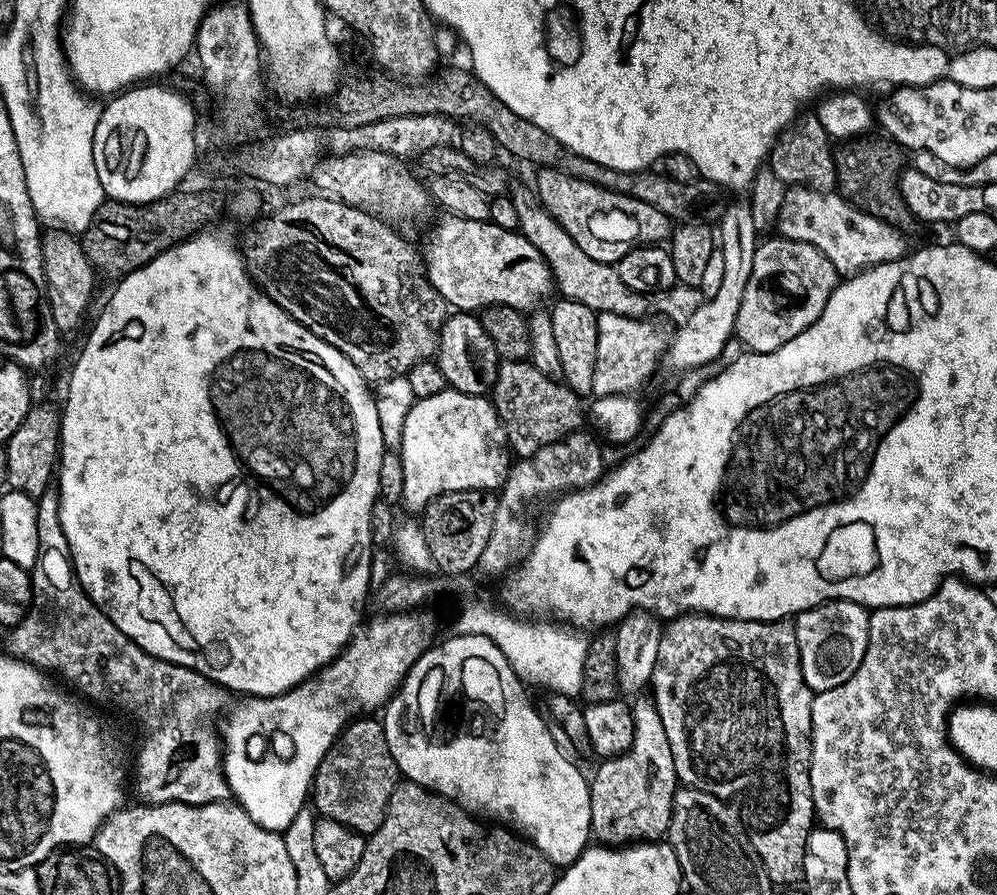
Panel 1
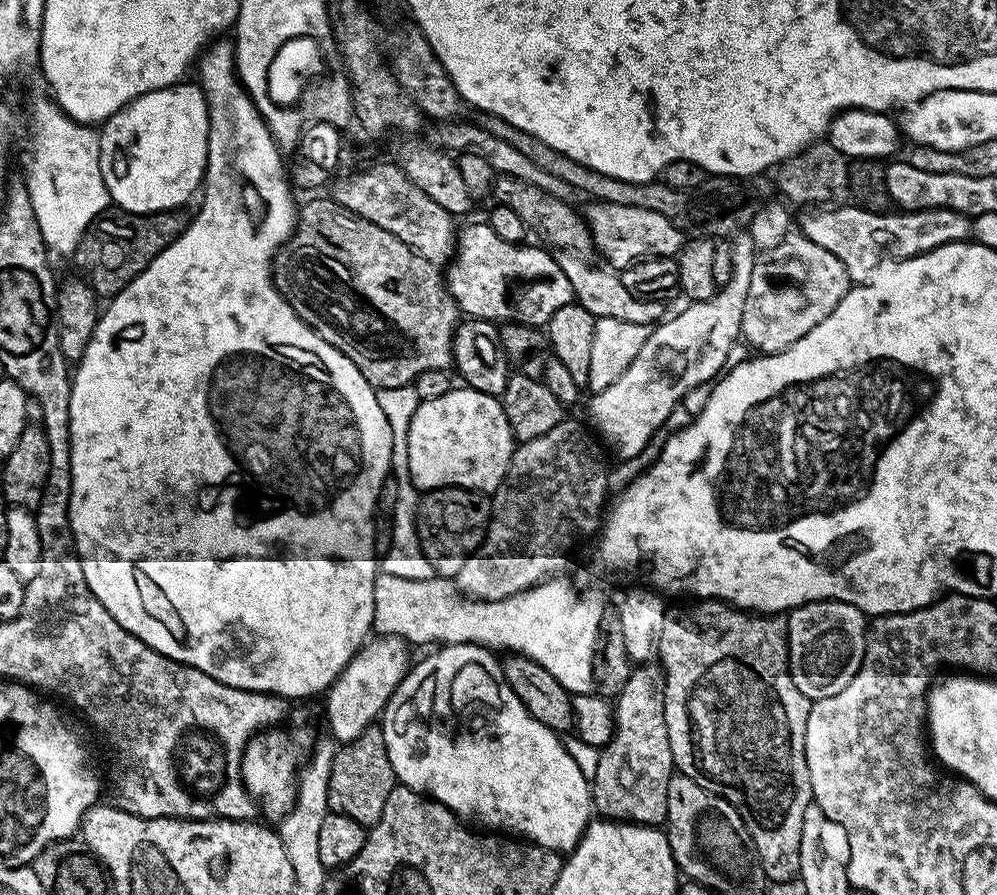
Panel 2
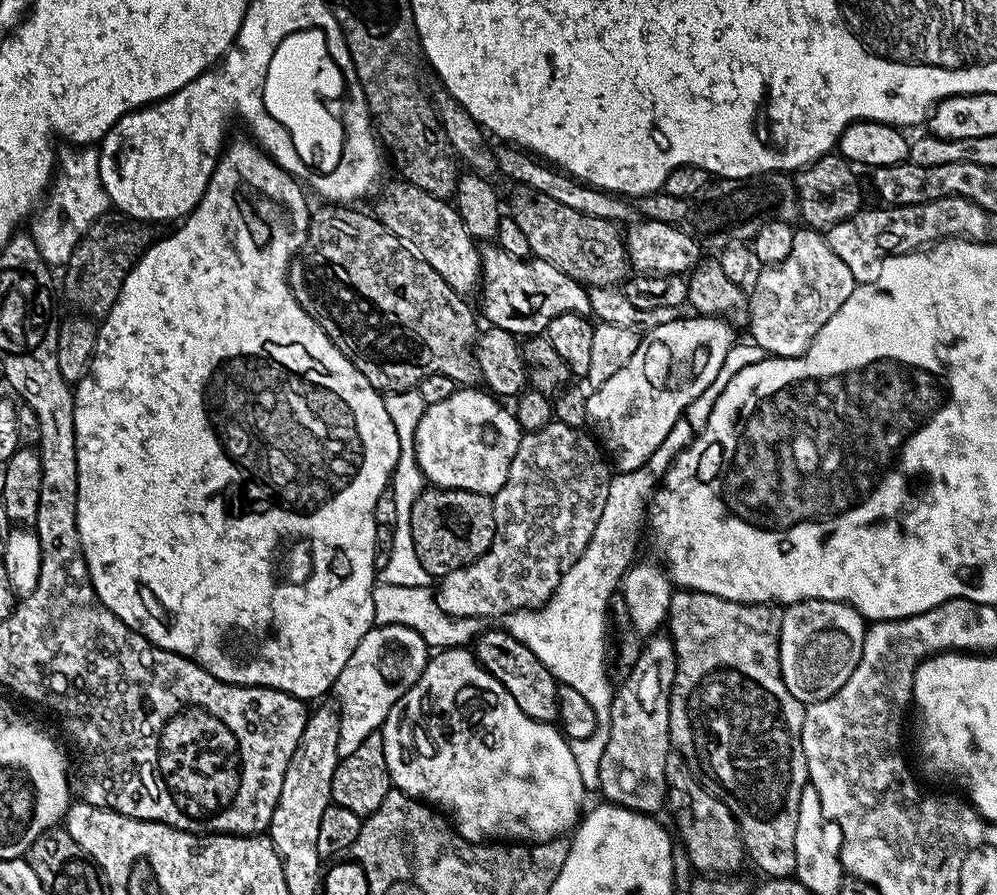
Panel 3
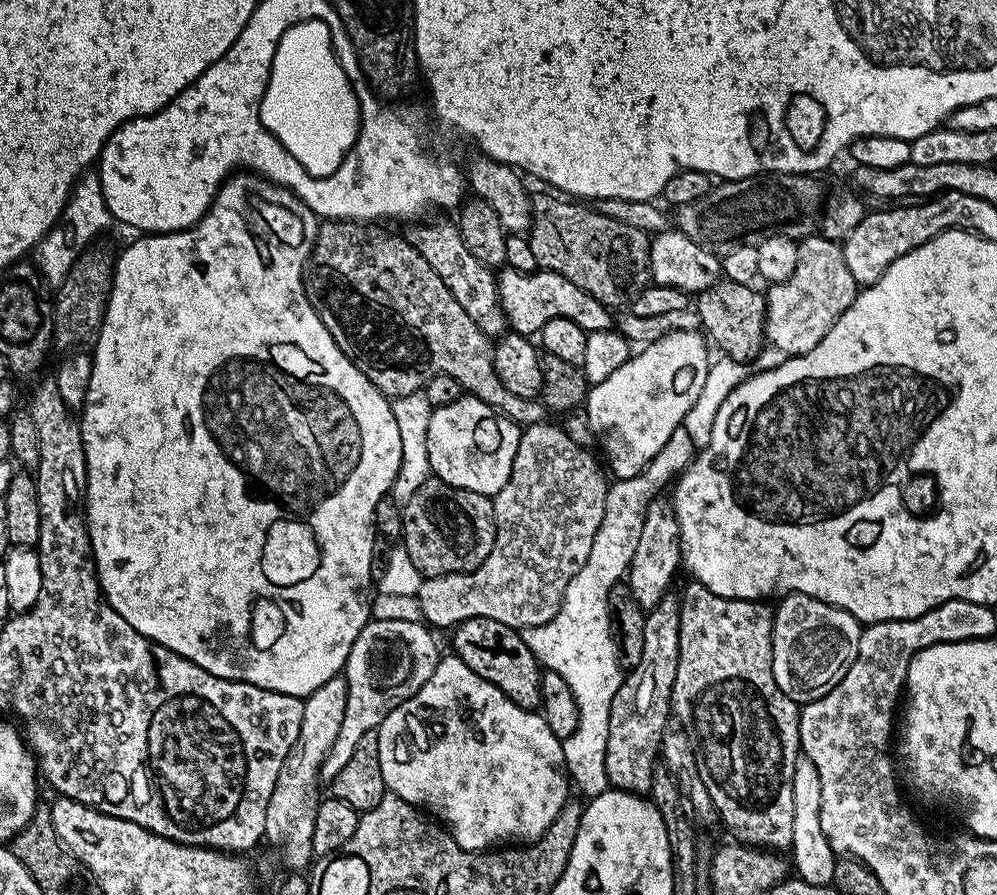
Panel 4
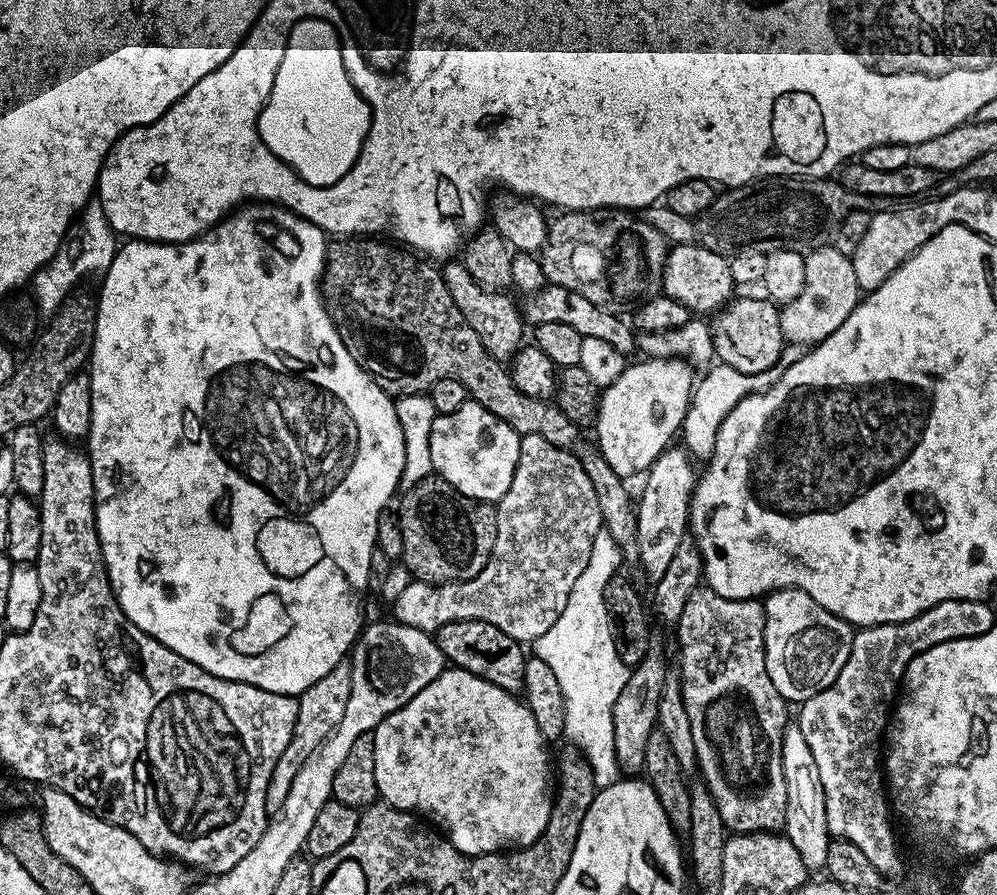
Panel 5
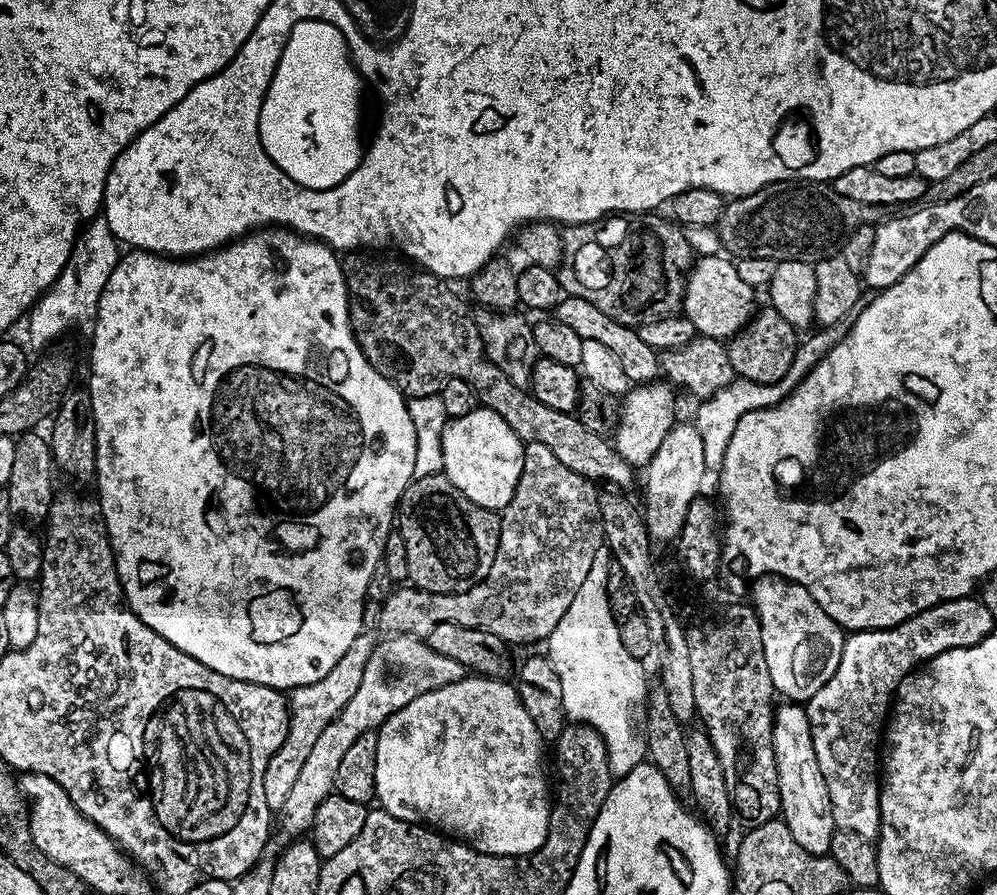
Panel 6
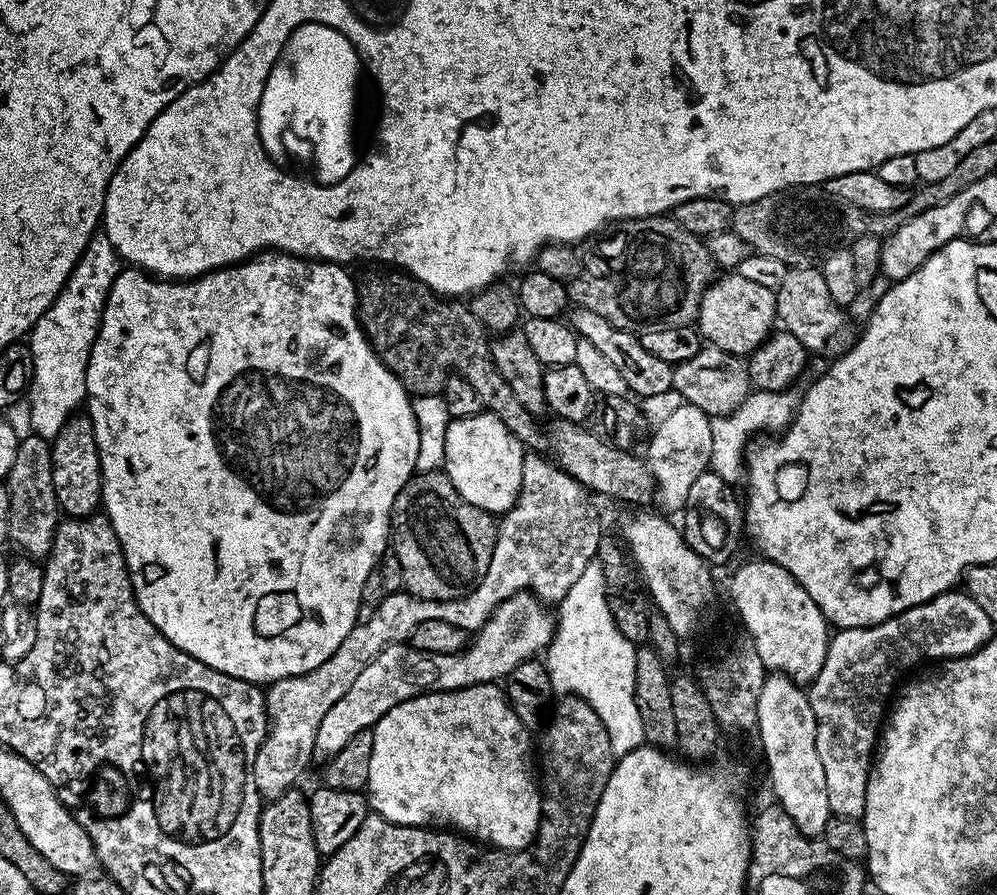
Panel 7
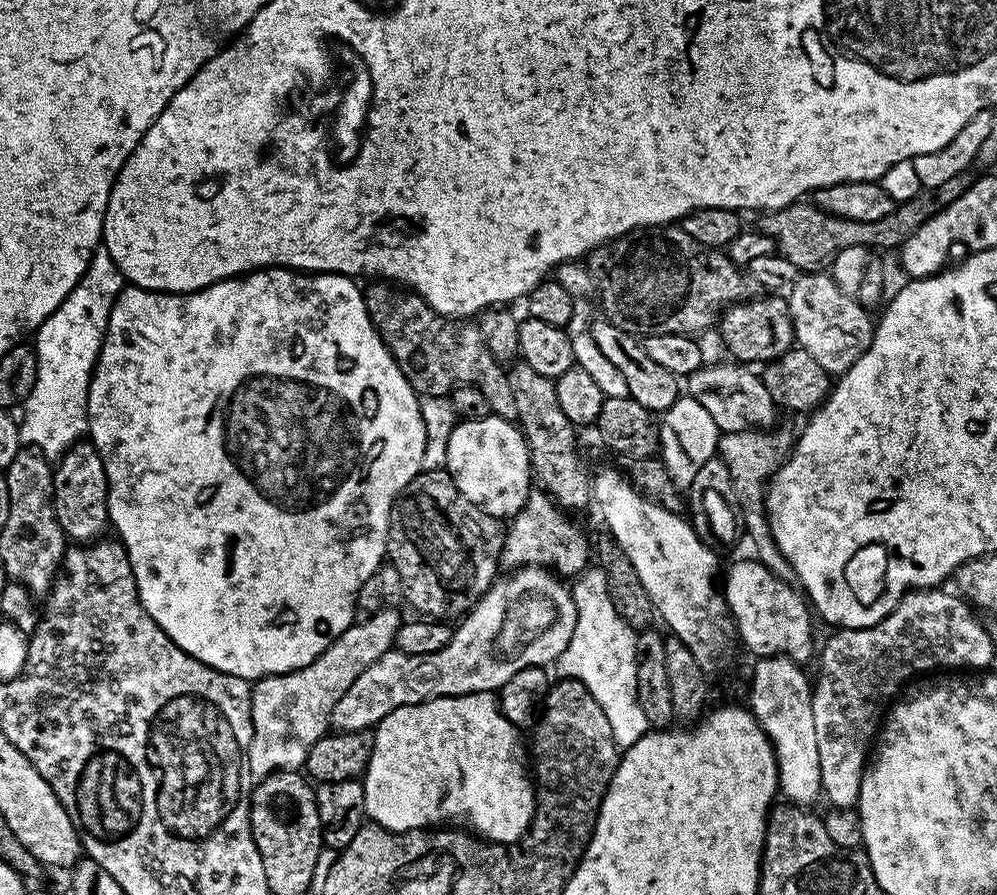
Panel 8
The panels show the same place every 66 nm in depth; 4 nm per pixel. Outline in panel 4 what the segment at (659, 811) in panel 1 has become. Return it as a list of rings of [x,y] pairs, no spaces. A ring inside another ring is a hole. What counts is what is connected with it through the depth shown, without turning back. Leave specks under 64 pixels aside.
[[[668,591],[658,606],[647,611],[642,634],[642,662],[621,679],[618,694],[610,702],[610,726],[606,738],[606,774],[613,789],[648,794],[660,760],[660,743],[669,727],[674,678],[680,653],[680,596]]]

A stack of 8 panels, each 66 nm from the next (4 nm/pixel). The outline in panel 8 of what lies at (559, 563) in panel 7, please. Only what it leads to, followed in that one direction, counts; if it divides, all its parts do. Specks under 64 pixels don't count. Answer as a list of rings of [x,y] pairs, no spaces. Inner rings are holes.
[[[529,491],[522,510],[517,516],[511,517],[509,524],[512,525],[509,528],[507,525],[504,549],[500,552],[501,565],[505,569],[508,567],[508,570],[525,566],[551,566],[561,577],[579,577],[589,567],[590,540],[580,533],[578,525],[571,524],[567,518],[546,491]],[[385,606],[367,618],[360,618],[364,620],[357,619],[330,646],[326,646],[326,650],[318,654],[310,666],[277,676],[263,676],[252,684],[252,741],[246,750],[246,772],[249,777],[263,778],[272,772],[295,772],[307,765],[310,750],[329,731],[338,698],[342,698],[342,694],[346,694],[346,690],[358,682],[358,674],[374,666],[374,662],[378,662],[378,658],[387,652],[393,651],[402,623],[400,614],[397,609]]]

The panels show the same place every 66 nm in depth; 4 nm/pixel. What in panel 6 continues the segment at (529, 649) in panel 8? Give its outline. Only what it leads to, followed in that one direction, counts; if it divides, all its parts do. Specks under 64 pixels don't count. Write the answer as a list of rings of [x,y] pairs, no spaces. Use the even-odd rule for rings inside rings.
[[[388,634],[385,640],[377,639],[372,645],[372,653],[362,670],[362,682],[358,690],[346,702],[346,706],[318,734],[318,742],[310,746],[310,755],[306,757],[306,766],[298,773],[298,779],[290,790],[290,798],[282,802],[278,809],[278,824],[288,838],[300,838],[311,829],[314,814],[327,796],[334,792],[334,774],[346,750],[363,732],[379,729],[388,717],[393,716],[402,706],[414,702],[430,690],[438,690],[450,682],[463,680],[466,670],[454,658],[446,658],[430,650],[430,646],[419,636],[397,636]]]

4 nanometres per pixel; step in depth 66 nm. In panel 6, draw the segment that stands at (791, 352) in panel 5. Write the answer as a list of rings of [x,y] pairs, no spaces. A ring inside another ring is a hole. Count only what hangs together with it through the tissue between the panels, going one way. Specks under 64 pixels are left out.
[[[863,289],[858,296],[858,300],[846,310],[846,314],[838,321],[823,325],[816,332],[797,343],[794,354],[794,360],[791,362],[791,370],[779,380],[778,383],[754,383],[749,380],[733,379],[726,387],[720,388],[714,395],[705,397],[699,404],[696,410],[694,423],[696,429],[702,437],[703,444],[703,464],[707,471],[718,472],[721,468],[722,460],[726,454],[726,446],[729,445],[730,435],[734,434],[737,428],[738,418],[742,414],[749,412],[752,409],[769,408],[771,405],[776,405],[782,401],[800,384],[802,378],[809,373],[818,361],[820,361],[838,342],[842,342],[842,338],[850,332],[850,327],[858,322],[858,317],[866,306],[870,304],[876,297],[875,289]]]

